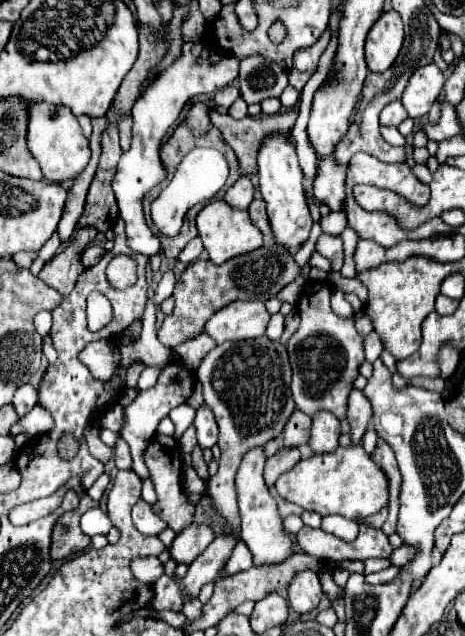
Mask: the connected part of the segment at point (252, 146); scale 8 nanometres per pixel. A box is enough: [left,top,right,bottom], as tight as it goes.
[210,110,298,176]

